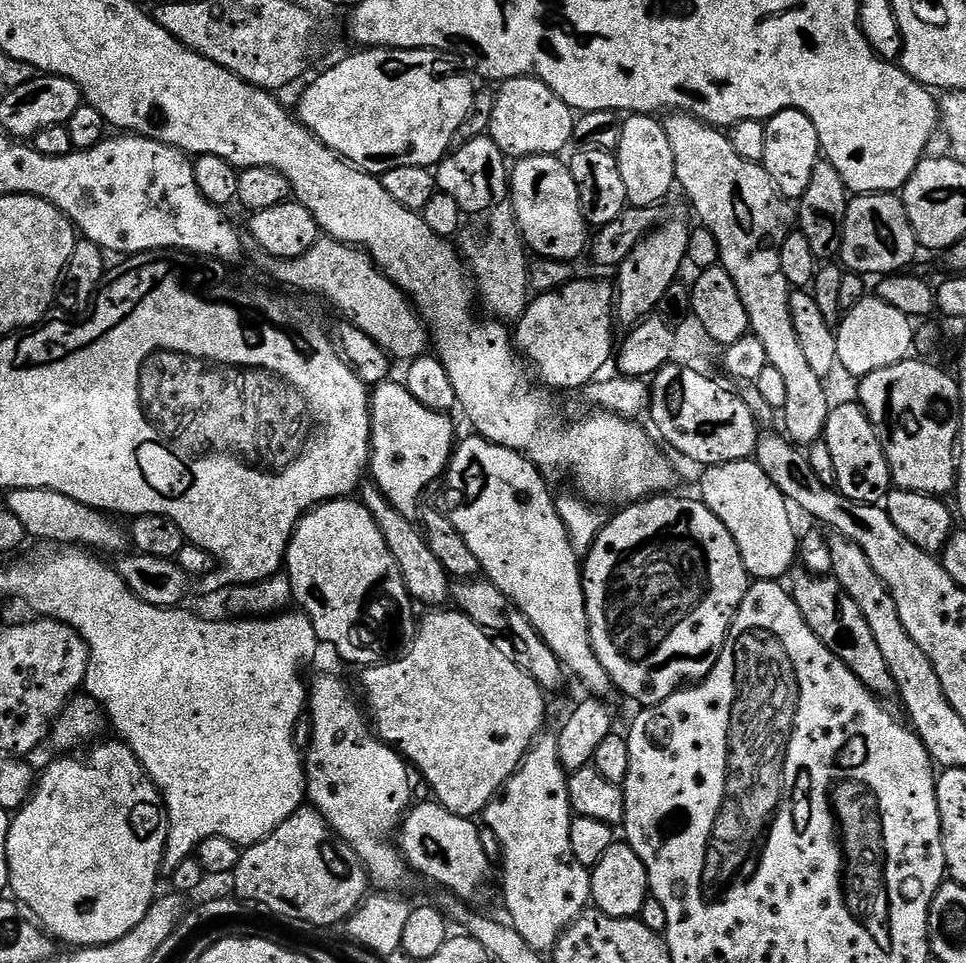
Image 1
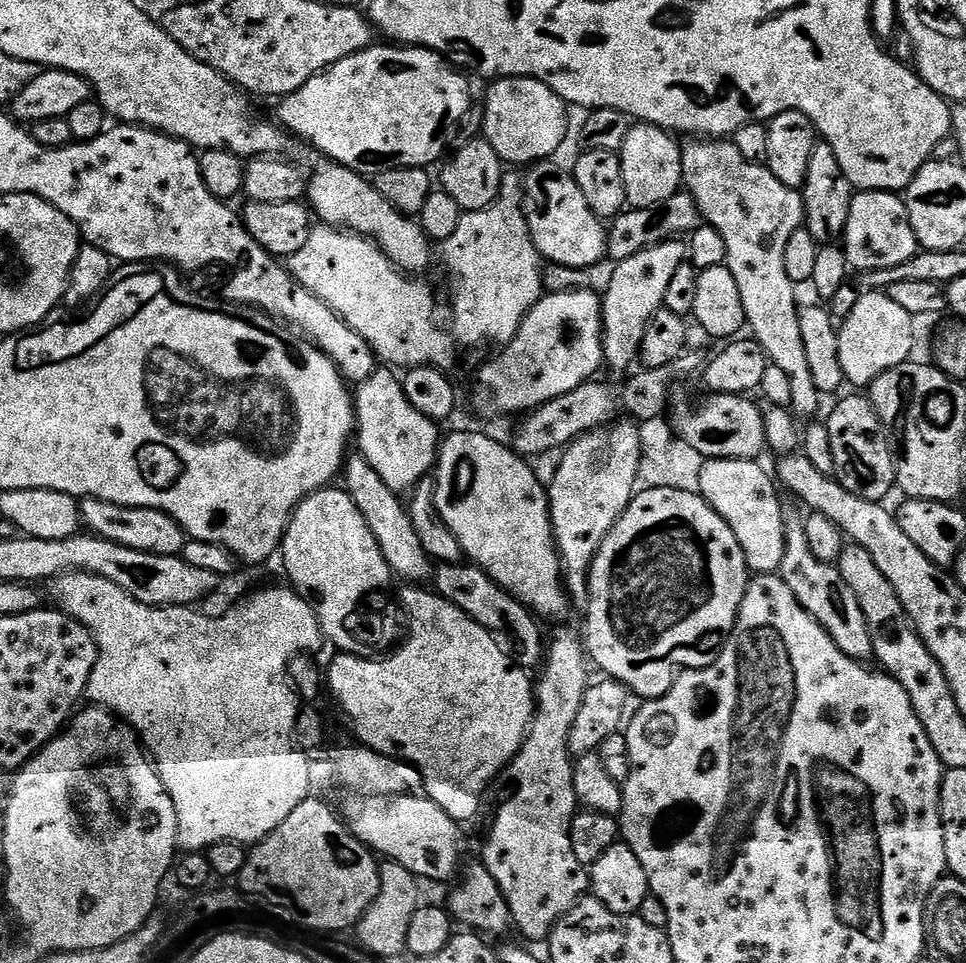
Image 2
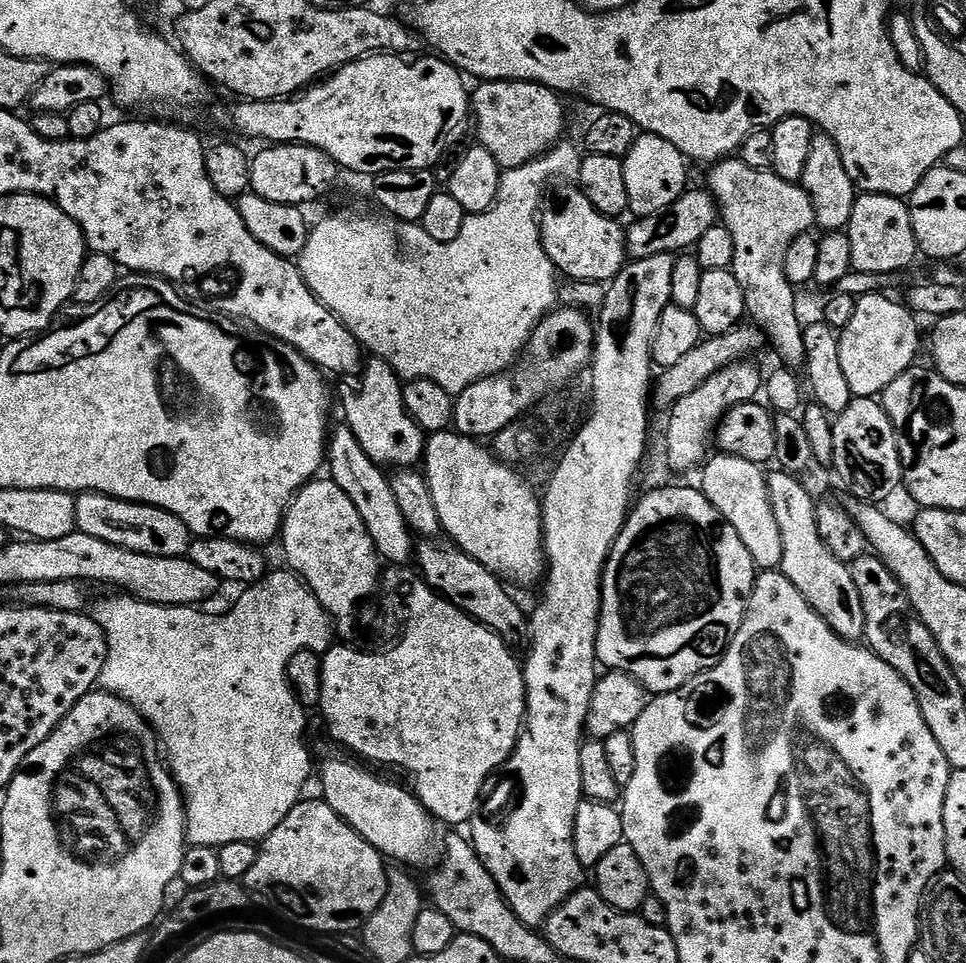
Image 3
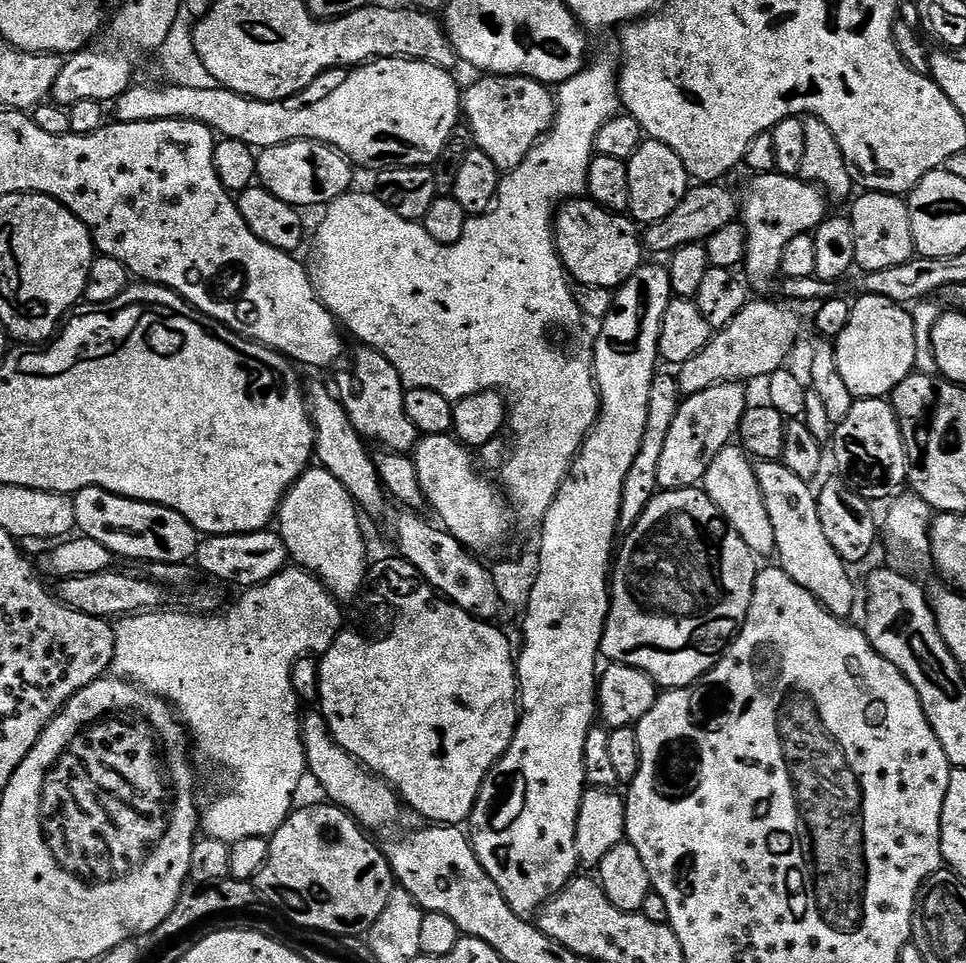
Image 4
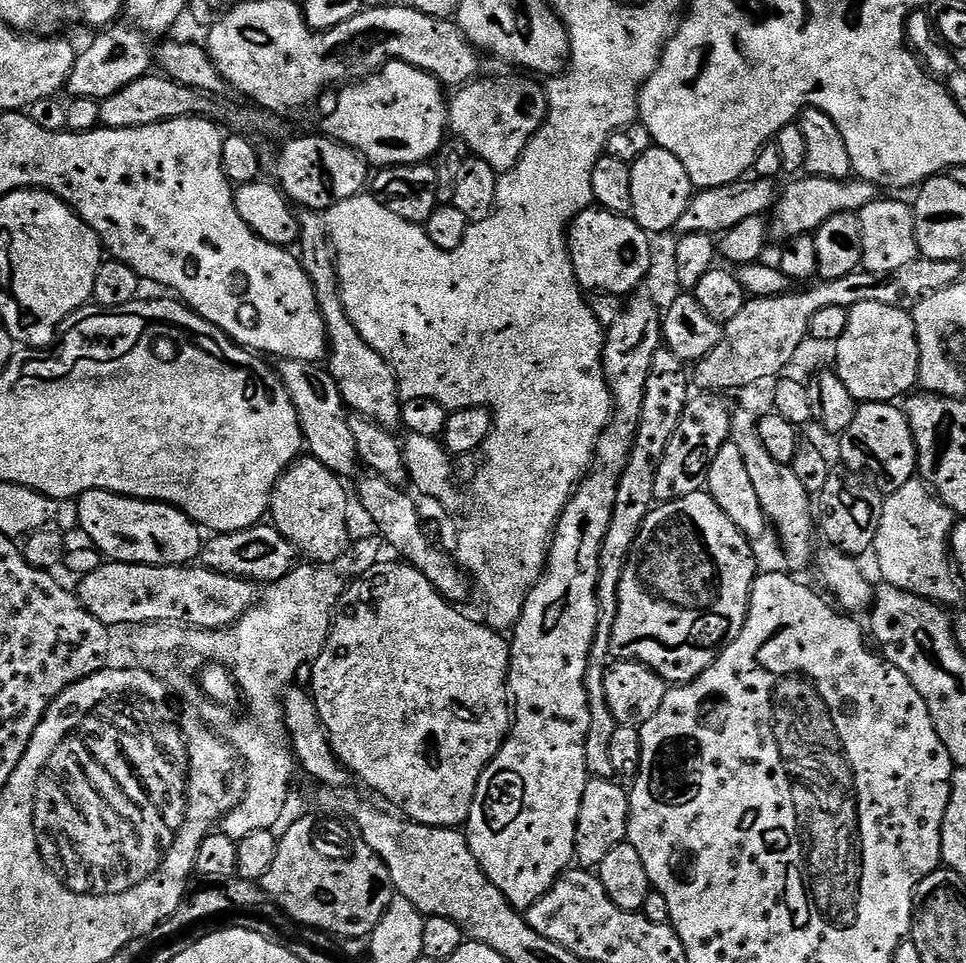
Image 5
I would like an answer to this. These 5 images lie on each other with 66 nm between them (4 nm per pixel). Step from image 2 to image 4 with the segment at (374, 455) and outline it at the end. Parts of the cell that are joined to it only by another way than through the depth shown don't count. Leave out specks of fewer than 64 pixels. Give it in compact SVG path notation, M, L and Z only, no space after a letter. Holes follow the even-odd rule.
M360 346L357 349L352 356L352 369L336 376L335 387L338 389L340 403L344 405L350 422L360 431L365 441L373 445L380 444L376 446L389 452L411 453L416 447L418 433L414 422L406 418L406 389L402 378L398 378L398 370L394 370L388 359L373 348Z

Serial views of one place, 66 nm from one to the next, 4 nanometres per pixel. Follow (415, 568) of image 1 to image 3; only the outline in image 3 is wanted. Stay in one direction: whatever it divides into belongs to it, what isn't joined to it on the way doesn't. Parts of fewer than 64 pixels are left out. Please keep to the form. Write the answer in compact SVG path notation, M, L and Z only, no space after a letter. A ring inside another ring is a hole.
M341 426L337 432L335 429L331 433L326 449L326 468L327 471L332 471L329 472L330 479L340 487L342 494L346 494L346 498L350 498L350 502L354 502L358 514L362 514L362 522L381 561L392 566L407 565L414 556L414 533L406 518L402 518L402 510L398 510L391 479L386 475L385 469L374 463L366 450L362 450L362 442L354 438L351 428Z

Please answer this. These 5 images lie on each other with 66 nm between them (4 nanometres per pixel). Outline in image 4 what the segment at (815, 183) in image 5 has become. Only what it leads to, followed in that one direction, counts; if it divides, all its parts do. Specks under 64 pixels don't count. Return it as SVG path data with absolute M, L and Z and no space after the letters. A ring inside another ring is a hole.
M779 172L756 174L751 177L748 193L742 196L742 223L748 245L742 265L753 285L764 284L780 276L782 250L793 238L811 233L826 218L826 196L817 185L807 184L799 176L781 176Z

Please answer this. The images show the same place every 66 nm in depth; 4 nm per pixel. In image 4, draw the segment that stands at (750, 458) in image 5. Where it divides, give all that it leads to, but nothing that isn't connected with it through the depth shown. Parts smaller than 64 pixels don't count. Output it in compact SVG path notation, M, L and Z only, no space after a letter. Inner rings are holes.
M761 460L755 465L755 470L758 486L762 490L762 498L766 502L766 514L770 514L770 522L774 526L775 555L780 556L778 566L787 576L794 578L794 582L798 582L802 590L809 592L831 616L847 621L848 615L858 608L858 600L856 604L858 584L848 577L849 565L845 564L844 559L834 550L834 546L830 546L826 533L822 531L822 522L818 518L816 505L817 493L812 488L813 485L809 481L798 478L798 474L790 474L790 470L786 470L782 462Z

